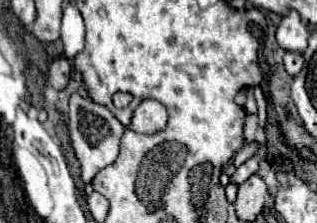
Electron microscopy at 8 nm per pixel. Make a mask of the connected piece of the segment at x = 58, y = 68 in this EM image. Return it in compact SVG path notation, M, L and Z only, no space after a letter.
M63 55L63 57L59 57L59 59L55 59L55 61L51 63L49 73L47 73L47 79L49 79L49 83L53 85L53 89L61 91L61 89L65 89L67 83L69 83L69 73L71 73L69 61L67 61L67 57Z

